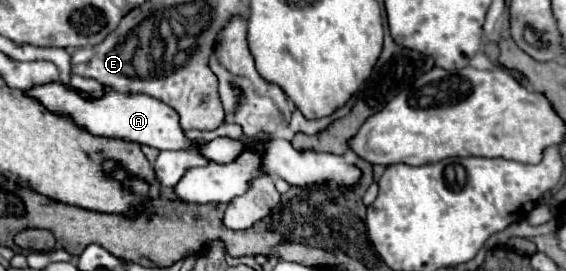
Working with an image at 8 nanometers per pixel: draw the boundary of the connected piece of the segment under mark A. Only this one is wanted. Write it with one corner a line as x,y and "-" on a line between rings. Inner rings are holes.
62,81
34,85
26,89
24,95
38,101
46,111
60,117
68,117
72,123
76,123
76,127
88,131
94,137
122,139
128,143
148,145
156,149
182,149
182,147
198,145
196,141
190,141
184,137
184,131
178,127
176,111
150,95
120,93
112,87
104,87
102,97
94,97
92,93
88,97
82,97
76,89
72,89
70,85
64,85

